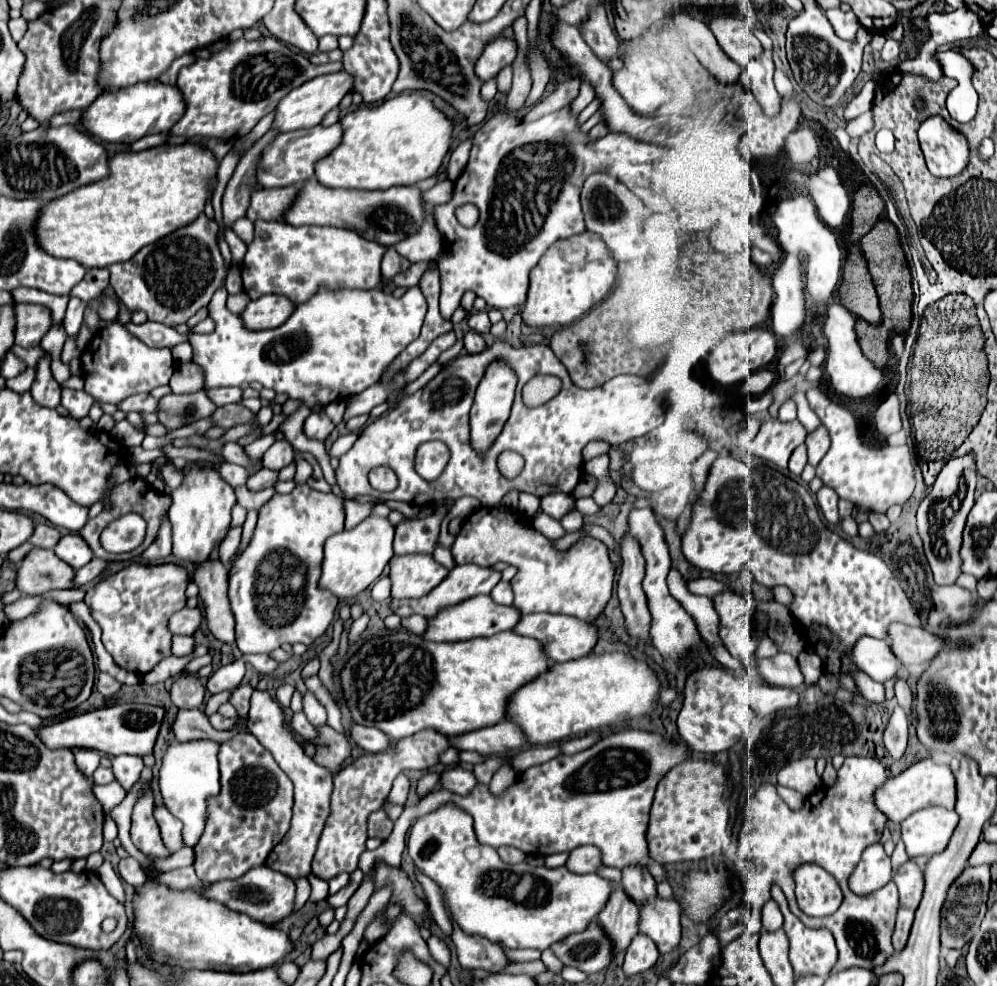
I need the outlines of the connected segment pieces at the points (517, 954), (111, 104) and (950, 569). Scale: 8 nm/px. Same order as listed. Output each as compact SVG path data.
M506 949L506 955L516 961L516 963L524 963L524 961L536 961L540 959L540 951L512 951L512 949Z
M150 79L132 87L104 91L88 109L84 109L84 119L80 121L84 129L100 141L130 145L150 133L164 133L172 129L172 125L184 115L184 109L184 99L174 85Z
M972 455L952 457L940 471L936 483L918 507L918 533L924 541L924 553L934 573L936 585L954 585L960 577L960 535L964 531L966 517L974 505L976 467Z

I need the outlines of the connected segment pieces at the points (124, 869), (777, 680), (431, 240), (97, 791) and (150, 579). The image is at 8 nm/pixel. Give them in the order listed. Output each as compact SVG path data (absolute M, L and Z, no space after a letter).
M124 857L124 859L120 859L120 863L118 863L118 873L120 873L120 877L122 877L128 885L132 885L132 887L140 887L140 885L146 883L146 875L144 875L144 871L140 869L140 865L138 865L138 861L136 861L134 857Z
M778 653L770 659L754 657L754 667L762 681L772 687L800 687L804 681L798 661L788 653Z
M426 205L426 211L428 211L428 219L424 219L424 223L420 225L420 231L416 231L416 235L408 235L408 239L402 239L400 243L394 245L396 251L412 263L414 261L432 263L444 249L442 235L434 223L434 215L428 205Z
M112 781L108 785L94 785L94 795L100 801L104 813L110 813L116 805L120 805L126 797L126 791L122 789L122 785L118 781Z
M130 563L116 575L100 581L86 593L86 605L92 617L102 627L102 641L116 665L136 675L146 675L164 657L170 655L172 633L168 631L168 619L186 605L186 569L174 563L166 565L140 565Z

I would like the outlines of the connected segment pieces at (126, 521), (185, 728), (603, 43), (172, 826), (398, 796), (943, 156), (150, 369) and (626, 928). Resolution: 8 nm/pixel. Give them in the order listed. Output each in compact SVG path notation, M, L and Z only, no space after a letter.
M128 513L116 521L112 521L100 537L100 543L110 553L126 553L136 549L146 535L146 523L140 515Z
M178 709L178 715L172 723L172 733L176 735L178 741L194 741L194 739L214 739L214 741L228 741L230 737L234 737L236 733L240 733L242 729L234 729L234 731L216 731L206 715L200 709Z
M598 3L596 11L592 11L592 15L584 19L584 23L580 23L580 33L584 35L584 41L592 47L596 57L602 59L604 63L608 63L616 55L618 37L606 19L606 11L602 3Z
M164 805L154 807L154 819L160 827L162 841L170 849L170 853L176 853L178 849L182 849L184 847L182 845L182 823L176 817L172 817Z
M400 773L400 775L396 777L394 787L392 787L390 795L386 797L386 801L388 801L388 803L394 803L394 805L404 805L406 795L408 795L408 787L410 787L410 785L408 785L406 775L404 775L404 773Z
M934 115L926 119L918 129L918 137L926 165L934 177L954 177L966 169L968 141L942 117Z
M114 323L106 329L100 329L82 357L84 369L84 391L96 399L96 403L114 403L118 405L130 395L150 393L158 385L168 385L174 373L174 359L170 349L152 349L130 335L120 323Z
M612 885L612 897L598 915L598 923L604 927L606 935L612 939L616 953L626 951L634 935L638 933L638 903L628 899L622 887Z

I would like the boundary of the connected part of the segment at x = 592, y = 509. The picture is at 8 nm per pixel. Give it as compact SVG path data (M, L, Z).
M584 497L584 499L578 499L578 501L576 501L576 509L578 509L582 515L596 515L600 507L594 503L592 497Z

